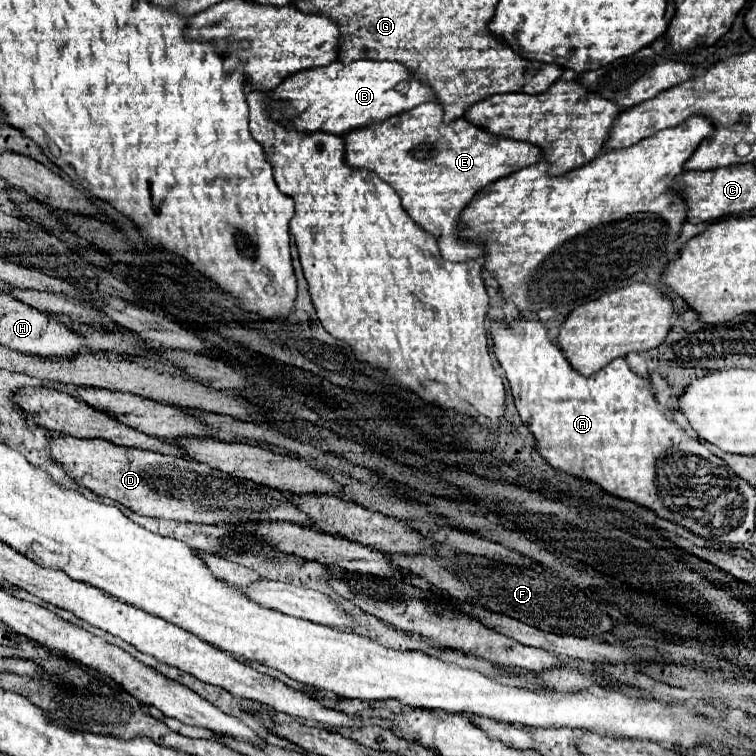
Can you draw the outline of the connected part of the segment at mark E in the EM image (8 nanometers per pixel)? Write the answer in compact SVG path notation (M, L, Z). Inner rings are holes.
M433 101L417 105L415 109L409 109L405 113L393 115L381 123L373 123L367 127L359 127L357 131L349 131L347 135L343 135L343 143L345 143L345 163L353 169L369 169L377 177L381 177L381 181L389 183L395 189L395 193L401 197L407 215L423 231L435 237L439 253L447 261L479 259L483 255L481 245L467 243L467 241L463 243L463 239L459 239L459 213L469 203L469 199L473 199L475 193L479 193L483 187L497 181L499 177L507 177L541 159L541 151L535 145L491 135L485 129L475 127L463 117L445 123L441 105Z

